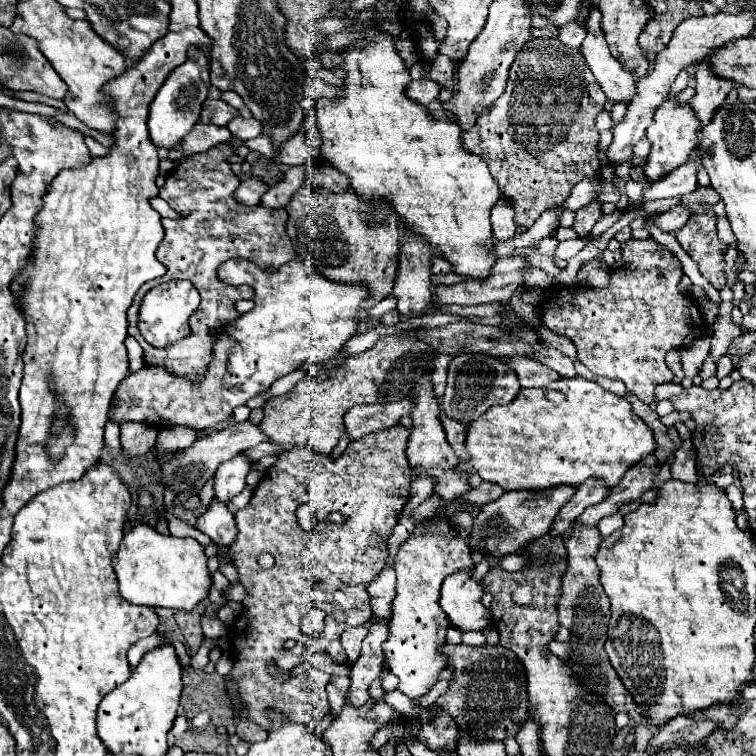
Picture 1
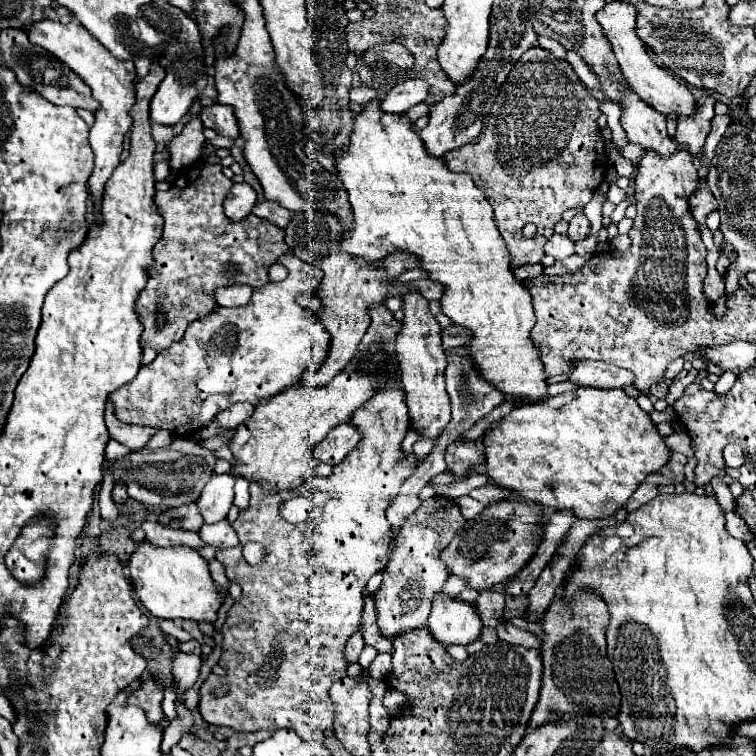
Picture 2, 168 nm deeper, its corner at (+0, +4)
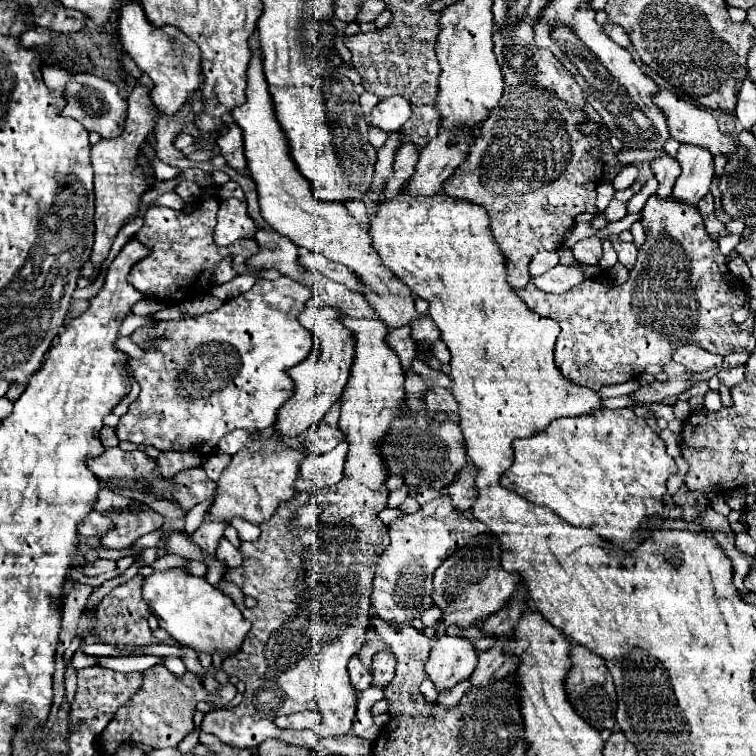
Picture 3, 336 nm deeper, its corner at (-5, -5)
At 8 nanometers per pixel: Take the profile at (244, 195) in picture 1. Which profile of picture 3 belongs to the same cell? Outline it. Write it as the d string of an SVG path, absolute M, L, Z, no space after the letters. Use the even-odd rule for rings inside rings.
M225 199L221 201L221 209L217 213L217 227L215 227L215 243L217 245L231 245L241 237L253 237L257 231L253 219L247 213L247 203L239 199Z

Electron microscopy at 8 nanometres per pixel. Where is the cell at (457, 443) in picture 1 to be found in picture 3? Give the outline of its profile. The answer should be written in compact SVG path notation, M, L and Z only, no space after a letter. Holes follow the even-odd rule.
M469 463L461 475L457 475L457 481L453 481L453 485L449 485L447 493L449 497L453 499L453 507L459 511L459 513L465 513L467 509L471 509L471 505L475 503L477 499L477 489L475 489L475 465Z

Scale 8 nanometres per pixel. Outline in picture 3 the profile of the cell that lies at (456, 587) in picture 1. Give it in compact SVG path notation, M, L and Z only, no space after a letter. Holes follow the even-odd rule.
M445 633L437 637L437 641L433 643L425 671L435 683L437 691L443 691L467 679L473 673L475 665L477 665L477 649L473 641L463 635Z

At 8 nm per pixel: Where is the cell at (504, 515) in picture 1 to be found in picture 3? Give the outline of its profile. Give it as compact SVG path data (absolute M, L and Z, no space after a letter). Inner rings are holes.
M479 533L471 537L453 557L437 569L433 577L433 601L443 609L445 625L457 625L461 629L471 627L477 619L485 619L491 613L503 609L519 583L517 573L501 569L501 549L497 537L491 533Z

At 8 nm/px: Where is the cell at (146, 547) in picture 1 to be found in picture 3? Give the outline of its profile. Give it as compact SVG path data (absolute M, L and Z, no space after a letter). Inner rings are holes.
M183 567L153 571L149 577L143 579L141 589L145 603L159 621L159 627L191 649L207 653L221 651L223 655L237 653L245 635L251 629L249 621L243 619L231 597L207 583L207 579L191 575Z

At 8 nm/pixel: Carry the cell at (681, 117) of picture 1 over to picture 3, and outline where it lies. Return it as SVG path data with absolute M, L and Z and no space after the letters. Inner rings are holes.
M653 193L641 211L641 223L645 227L645 243L639 247L637 263L629 271L625 283L613 285L609 273L603 273L581 281L565 293L545 293L533 283L519 289L519 297L531 311L559 323L561 333L555 343L555 365L563 377L569 377L569 381L577 385L599 389L603 385L627 383L629 379L643 375L645 367L651 363L661 367L667 365L669 355L677 345L699 345L701 349L719 355L731 353L733 349L747 351L755 347L753 317L743 323L733 321L733 313L745 307L745 285L739 277L729 275L719 245L707 233L699 209L693 205L677 205L673 197L657 197L657 193Z

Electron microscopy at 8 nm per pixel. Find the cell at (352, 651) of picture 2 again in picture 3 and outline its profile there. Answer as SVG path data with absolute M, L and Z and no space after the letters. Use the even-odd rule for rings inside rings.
M353 655L351 661L349 661L349 675L351 675L351 683L353 683L353 687L355 687L357 691L365 691L367 687L371 687L373 677L371 677L371 673L363 667L363 663L359 661L357 655Z

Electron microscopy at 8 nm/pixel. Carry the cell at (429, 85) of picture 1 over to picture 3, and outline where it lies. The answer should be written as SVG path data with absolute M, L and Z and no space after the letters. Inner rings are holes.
M387 97L381 99L381 103L371 113L371 125L383 129L383 131L395 131L399 129L407 119L411 117L411 105L405 101L405 97Z

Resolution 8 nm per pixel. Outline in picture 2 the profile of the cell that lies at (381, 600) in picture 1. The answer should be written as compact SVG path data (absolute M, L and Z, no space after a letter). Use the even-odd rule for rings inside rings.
M372 596L366 598L366 604L364 604L364 612L362 612L362 626L360 626L360 632L366 640L368 646L376 648L378 652L392 652L392 642L390 640L384 640L378 624L376 624L376 612L374 612L374 600Z

